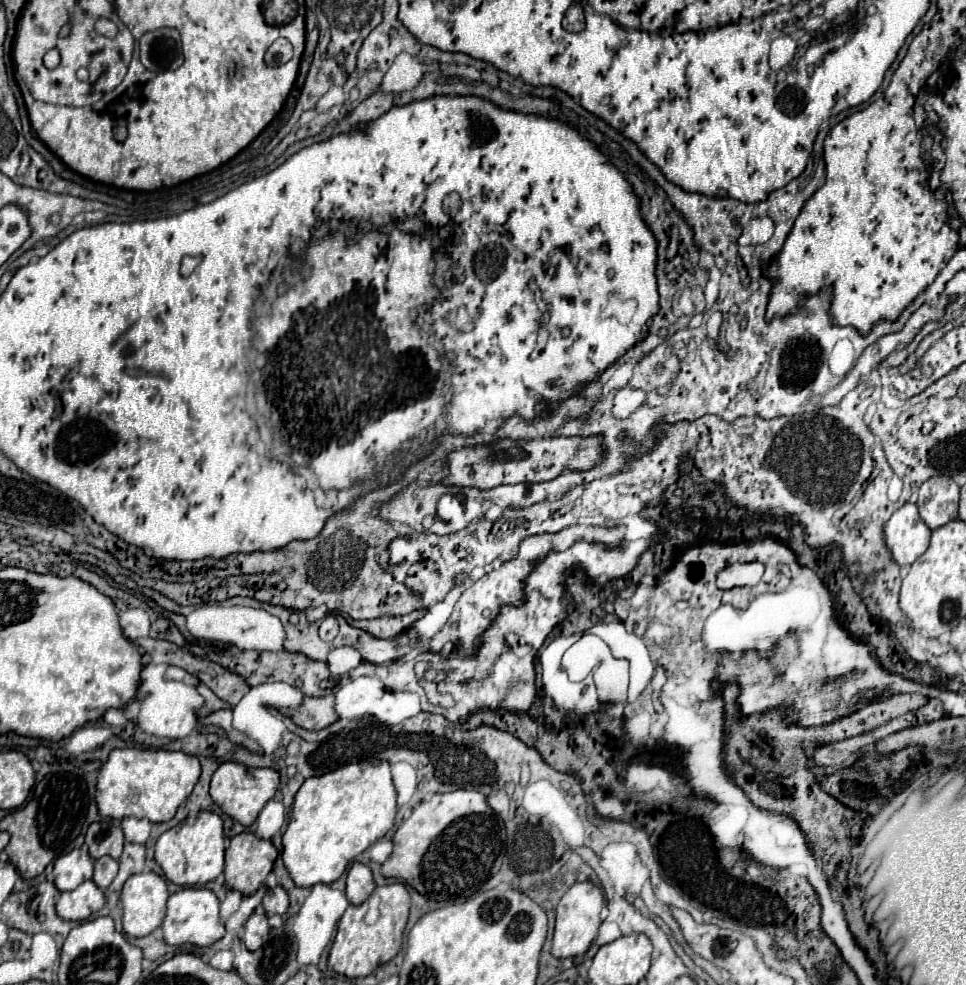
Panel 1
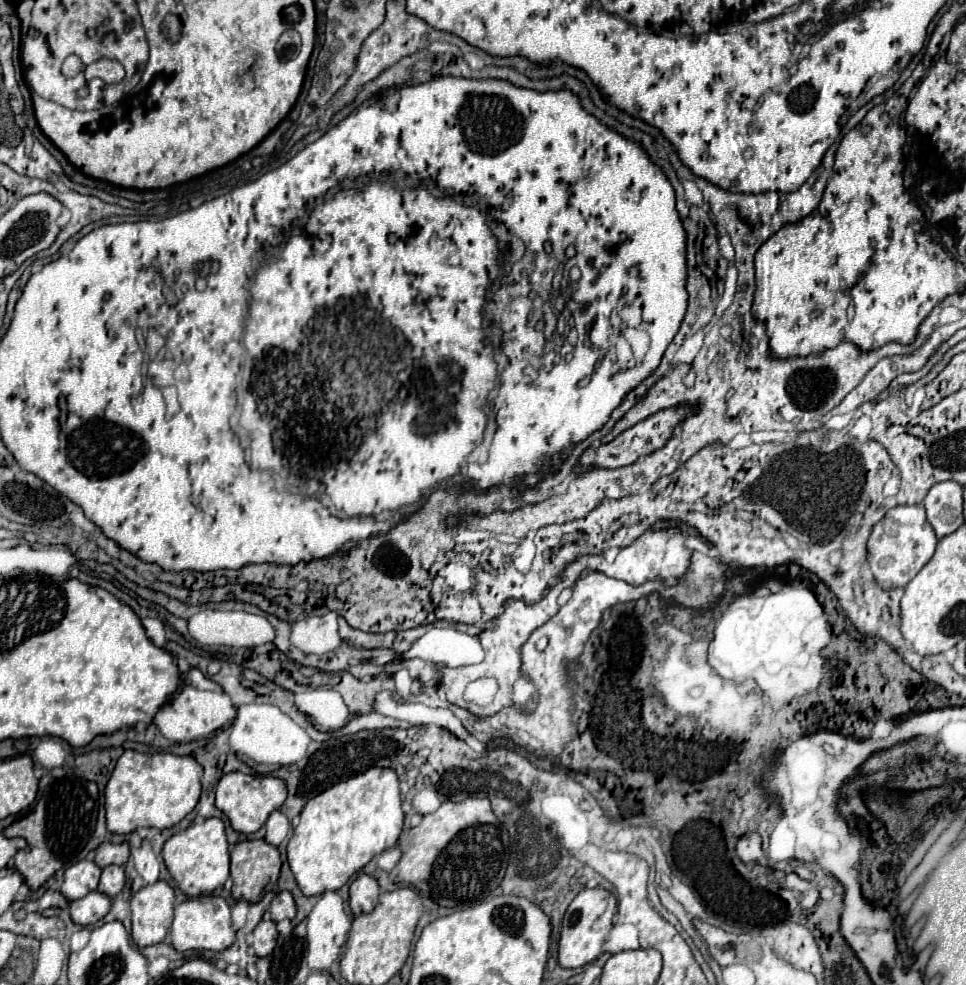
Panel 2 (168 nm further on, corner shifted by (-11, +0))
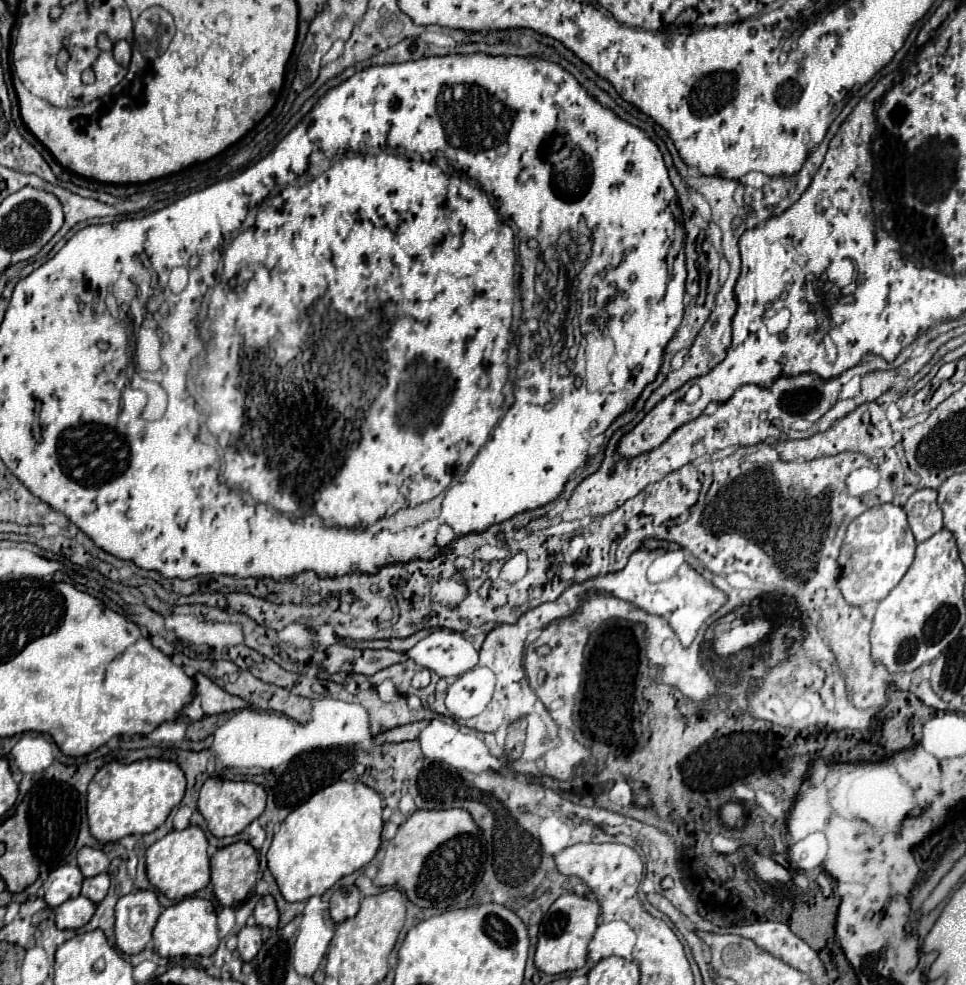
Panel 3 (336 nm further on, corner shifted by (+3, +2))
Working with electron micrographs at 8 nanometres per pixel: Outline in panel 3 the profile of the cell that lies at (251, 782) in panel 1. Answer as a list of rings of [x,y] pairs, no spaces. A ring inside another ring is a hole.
[[[209,778],[199,792],[199,812],[207,820],[207,828],[213,836],[235,836],[243,832],[255,818],[259,818],[265,810],[265,790],[253,782],[231,782]]]

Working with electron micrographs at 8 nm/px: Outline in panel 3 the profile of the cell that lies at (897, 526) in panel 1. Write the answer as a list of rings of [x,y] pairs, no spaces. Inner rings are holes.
[[[881,504],[857,516],[845,534],[837,564],[841,568],[839,588],[847,604],[865,606],[867,602],[881,602],[905,576],[913,562],[915,538],[907,524],[907,514],[901,506]]]

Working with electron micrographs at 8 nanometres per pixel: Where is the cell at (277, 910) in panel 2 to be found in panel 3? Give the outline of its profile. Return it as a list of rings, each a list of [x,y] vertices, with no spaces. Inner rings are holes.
[[[271,894],[263,896],[263,898],[257,902],[253,916],[255,916],[257,926],[277,928],[277,924],[279,924],[279,912],[277,912],[277,906],[275,906],[275,902],[273,902],[273,896],[271,896]]]

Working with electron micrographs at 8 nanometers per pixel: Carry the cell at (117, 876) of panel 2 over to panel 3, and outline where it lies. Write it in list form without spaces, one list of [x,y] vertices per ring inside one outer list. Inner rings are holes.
[[[99,874],[99,876],[83,880],[81,894],[85,898],[89,898],[93,904],[99,904],[105,898],[107,890],[109,890],[109,876],[107,874]]]

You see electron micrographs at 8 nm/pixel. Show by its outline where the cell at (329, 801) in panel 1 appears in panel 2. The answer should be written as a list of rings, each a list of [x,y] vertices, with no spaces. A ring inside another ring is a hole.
[[[369,768],[311,798],[287,844],[291,872],[305,896],[339,890],[375,854],[397,844],[403,830],[399,778],[393,768]]]

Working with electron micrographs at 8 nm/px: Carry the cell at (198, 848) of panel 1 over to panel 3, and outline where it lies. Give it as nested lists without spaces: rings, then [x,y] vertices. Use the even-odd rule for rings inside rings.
[[[189,826],[181,832],[169,832],[147,850],[147,878],[169,900],[183,900],[205,888],[211,880],[207,856],[207,838],[199,826]]]

